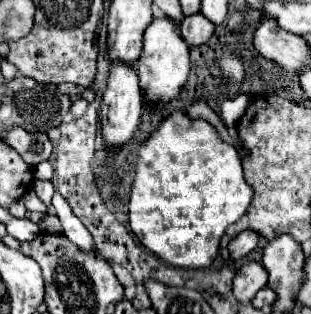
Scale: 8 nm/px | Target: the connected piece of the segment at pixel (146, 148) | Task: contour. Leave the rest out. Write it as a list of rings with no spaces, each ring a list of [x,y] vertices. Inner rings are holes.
[[[173,112],[155,134],[139,146],[139,162],[135,166],[129,200],[129,226],[139,242],[163,262],[177,268],[209,268],[219,252],[223,232],[245,214],[251,196],[253,190],[245,184],[237,150],[225,144],[209,122],[191,120],[183,112]]]

